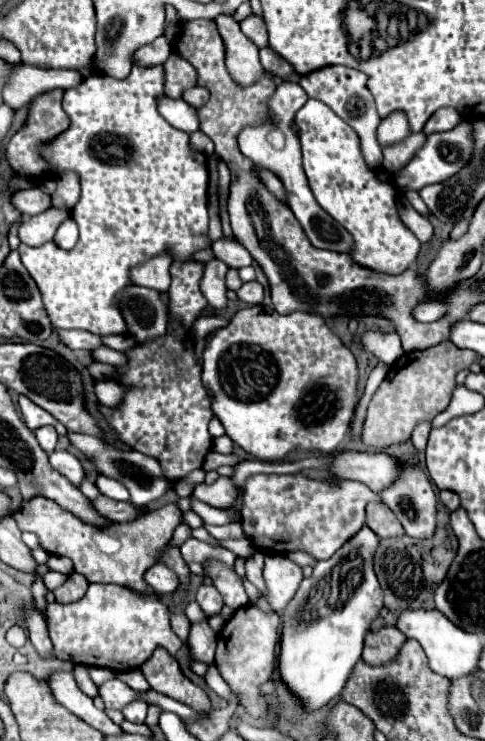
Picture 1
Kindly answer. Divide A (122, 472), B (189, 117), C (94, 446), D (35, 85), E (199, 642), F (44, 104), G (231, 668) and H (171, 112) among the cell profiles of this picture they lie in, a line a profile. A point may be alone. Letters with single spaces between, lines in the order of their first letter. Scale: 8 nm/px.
A C
B H
D
E
F
G

